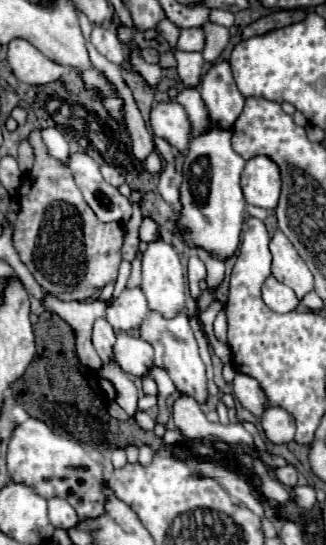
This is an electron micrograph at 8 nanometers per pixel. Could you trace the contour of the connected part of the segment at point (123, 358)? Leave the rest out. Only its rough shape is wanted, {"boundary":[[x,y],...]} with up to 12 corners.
{"boundary":[[118,332],[114,360],[130,376],[154,368],[154,350],[134,334]]}

